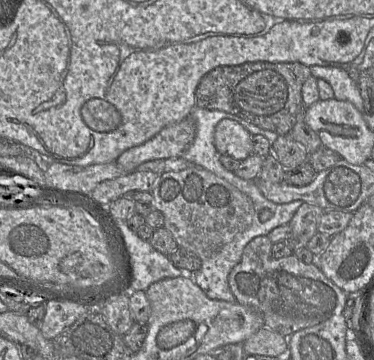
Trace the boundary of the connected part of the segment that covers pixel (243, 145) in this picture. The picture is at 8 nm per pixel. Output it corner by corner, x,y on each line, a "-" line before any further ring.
222,119
215,127
214,145
220,154
243,161
252,154
251,137
238,122

